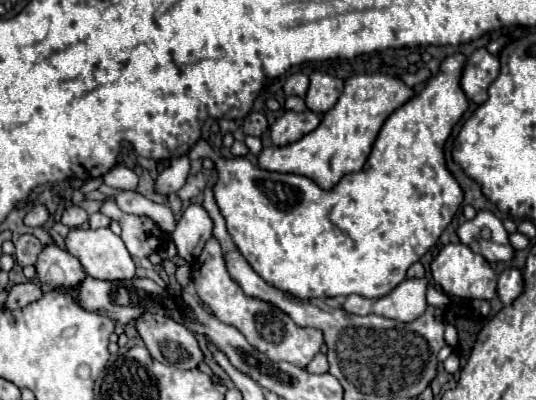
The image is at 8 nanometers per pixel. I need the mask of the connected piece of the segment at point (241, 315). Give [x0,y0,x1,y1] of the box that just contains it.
[192,237,324,369]

